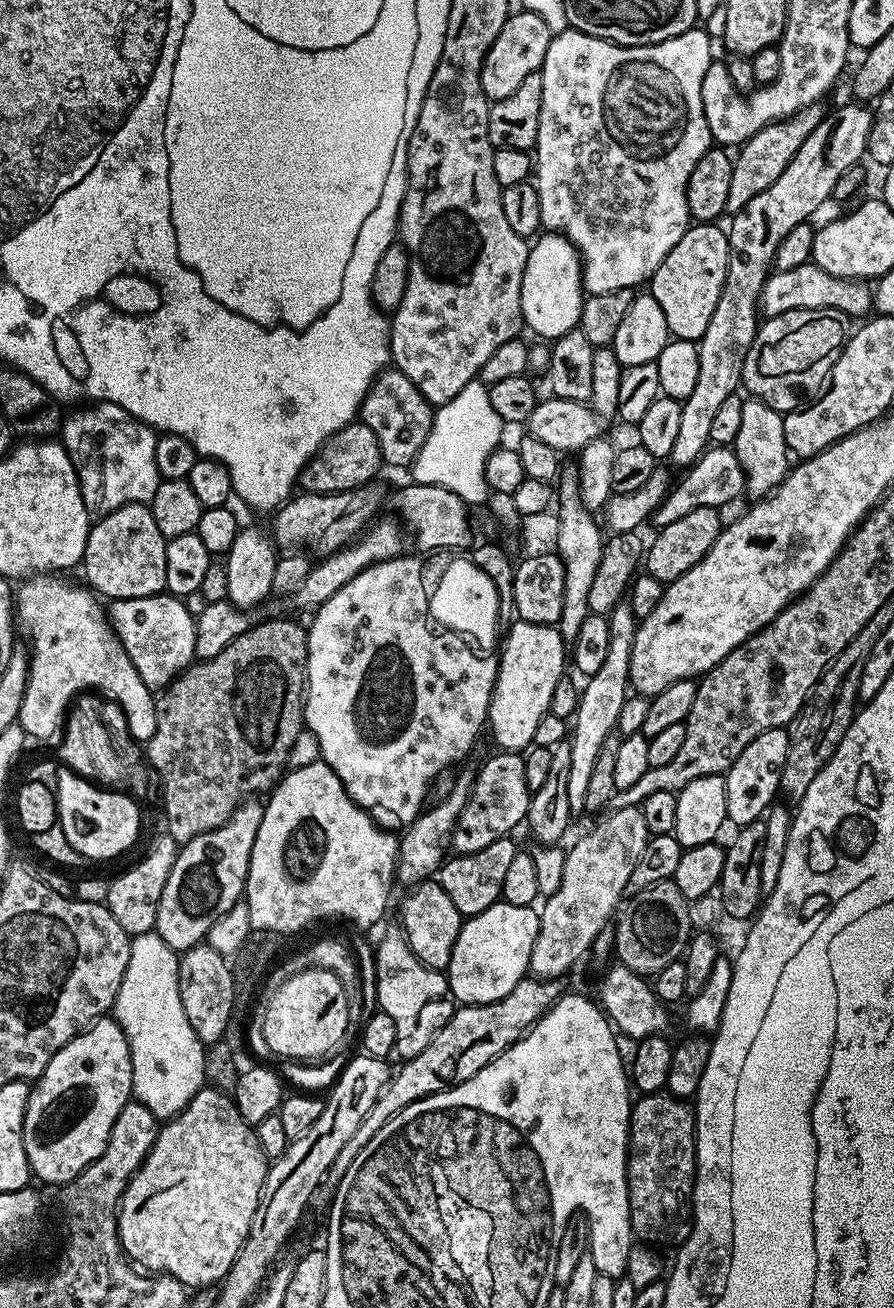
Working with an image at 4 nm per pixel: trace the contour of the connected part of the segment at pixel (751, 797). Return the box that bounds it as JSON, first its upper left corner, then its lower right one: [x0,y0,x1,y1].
[724,728,788,826]

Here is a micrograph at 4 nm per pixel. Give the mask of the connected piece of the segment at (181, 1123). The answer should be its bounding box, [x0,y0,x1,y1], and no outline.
[116,1086,270,1290]

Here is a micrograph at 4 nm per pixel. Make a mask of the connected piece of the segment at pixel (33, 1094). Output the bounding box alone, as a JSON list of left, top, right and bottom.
[24,1018,132,1186]

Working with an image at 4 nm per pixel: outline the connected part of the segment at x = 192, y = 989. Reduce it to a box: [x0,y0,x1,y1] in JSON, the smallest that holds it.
[180,942,236,1046]

